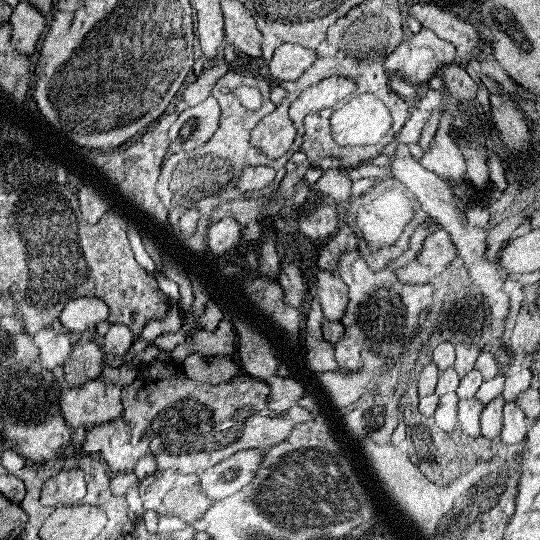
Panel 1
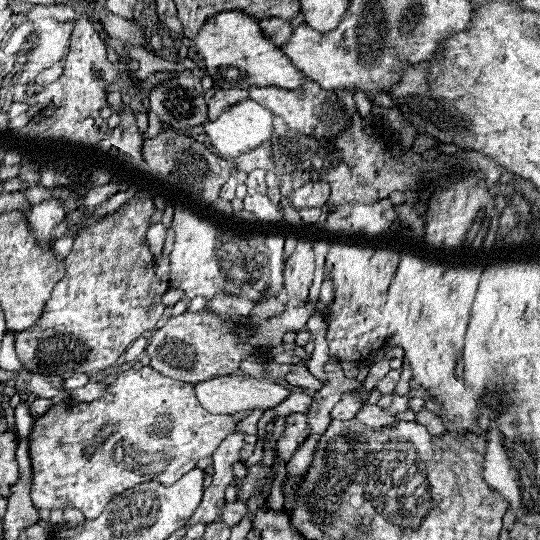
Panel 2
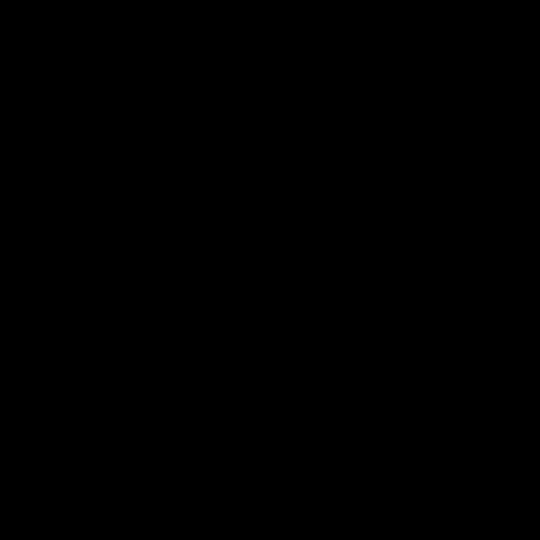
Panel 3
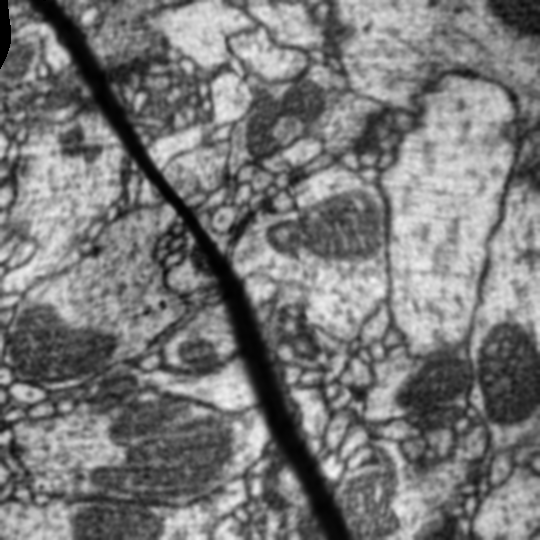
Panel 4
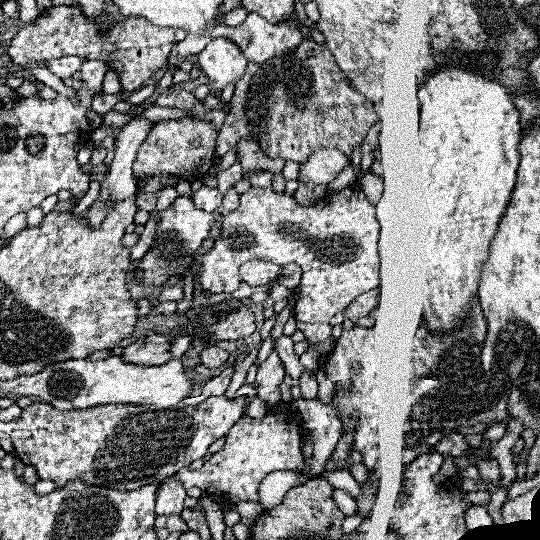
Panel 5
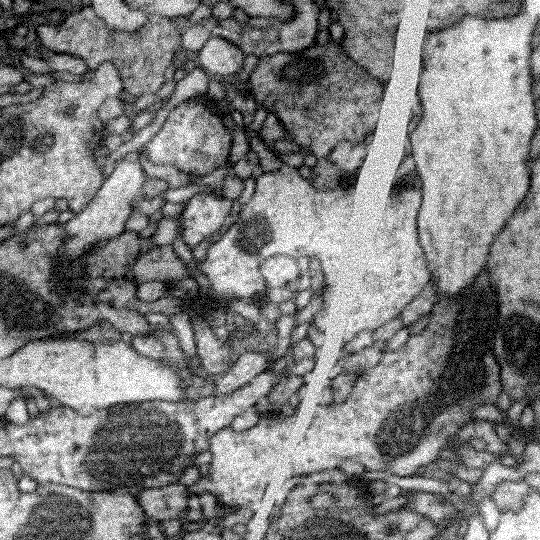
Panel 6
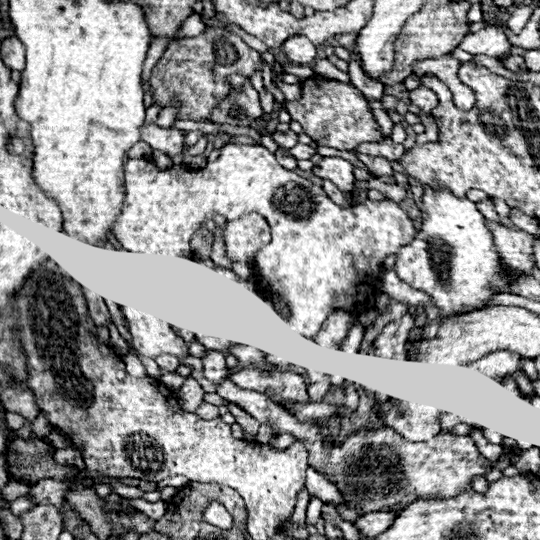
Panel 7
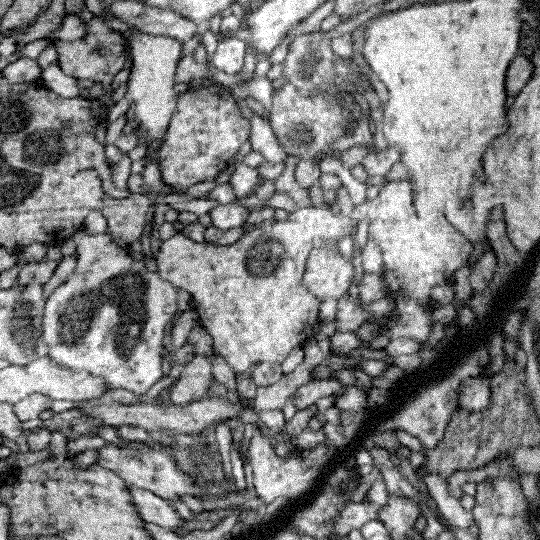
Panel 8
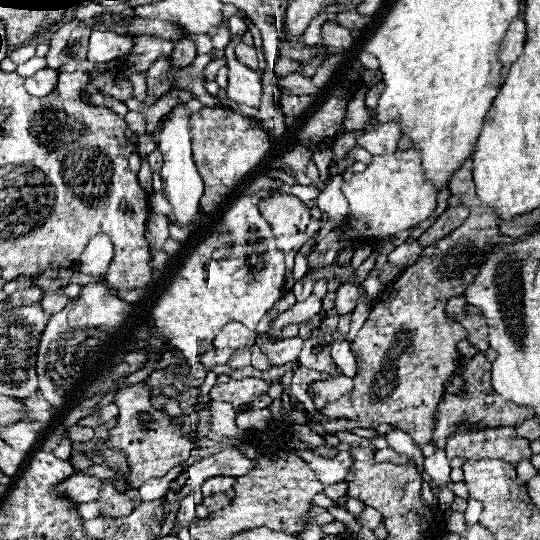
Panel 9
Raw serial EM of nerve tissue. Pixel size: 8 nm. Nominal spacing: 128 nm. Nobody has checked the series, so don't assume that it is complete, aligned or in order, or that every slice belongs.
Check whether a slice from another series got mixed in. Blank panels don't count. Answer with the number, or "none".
1

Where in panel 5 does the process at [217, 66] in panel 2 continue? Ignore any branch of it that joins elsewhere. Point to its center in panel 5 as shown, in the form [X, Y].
[177, 0]

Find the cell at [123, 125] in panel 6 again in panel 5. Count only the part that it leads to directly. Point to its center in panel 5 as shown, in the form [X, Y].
[114, 120]

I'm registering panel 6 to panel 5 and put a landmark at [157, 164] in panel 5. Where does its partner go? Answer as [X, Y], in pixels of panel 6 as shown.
[176, 160]

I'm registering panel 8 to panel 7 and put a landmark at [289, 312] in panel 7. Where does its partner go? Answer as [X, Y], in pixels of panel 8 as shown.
[281, 341]

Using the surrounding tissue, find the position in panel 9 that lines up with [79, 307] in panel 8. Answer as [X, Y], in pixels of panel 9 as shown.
[67, 344]

